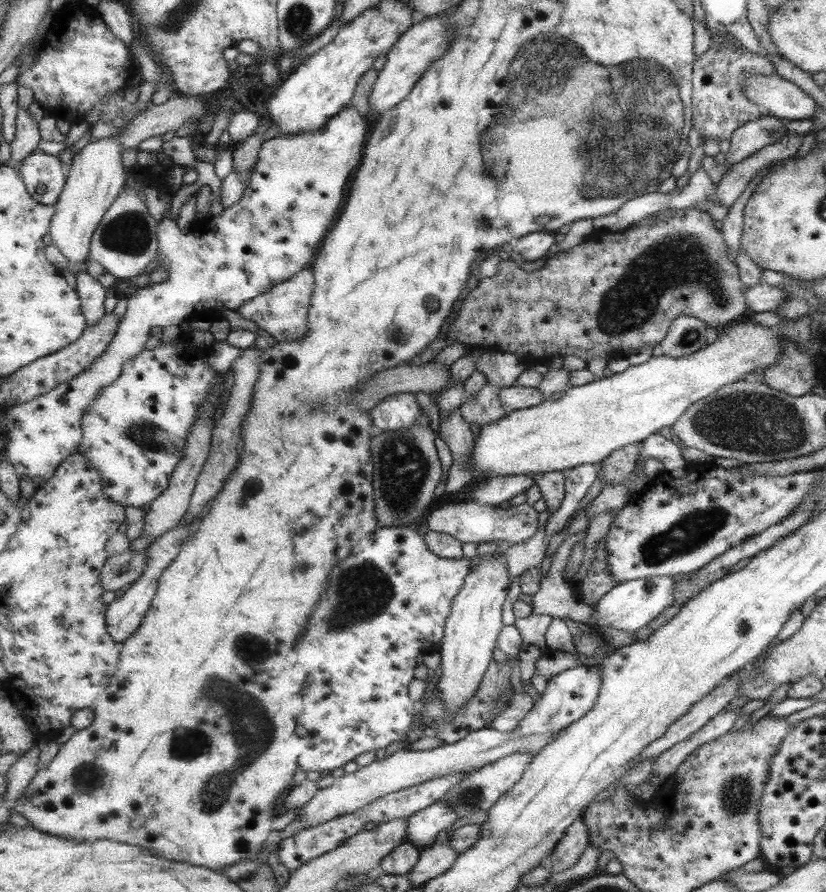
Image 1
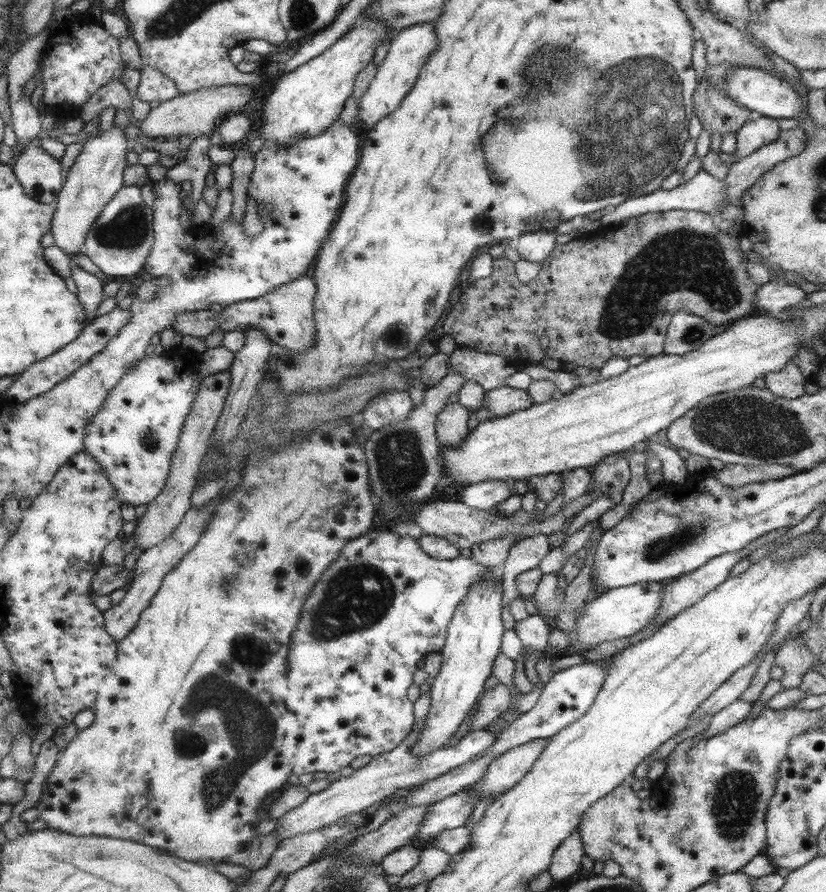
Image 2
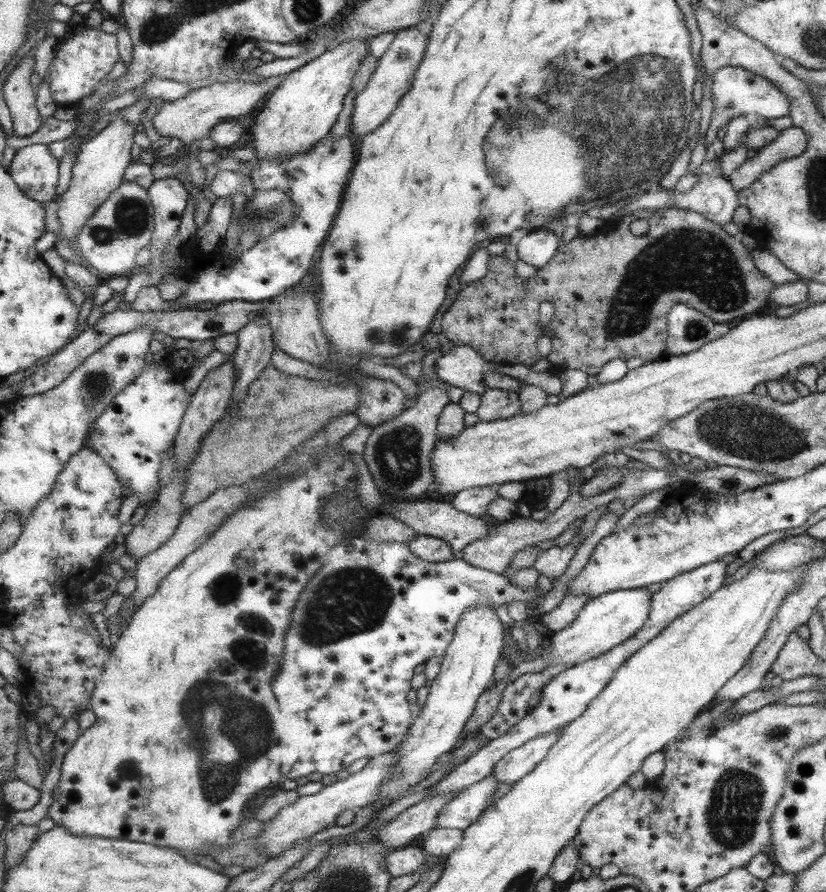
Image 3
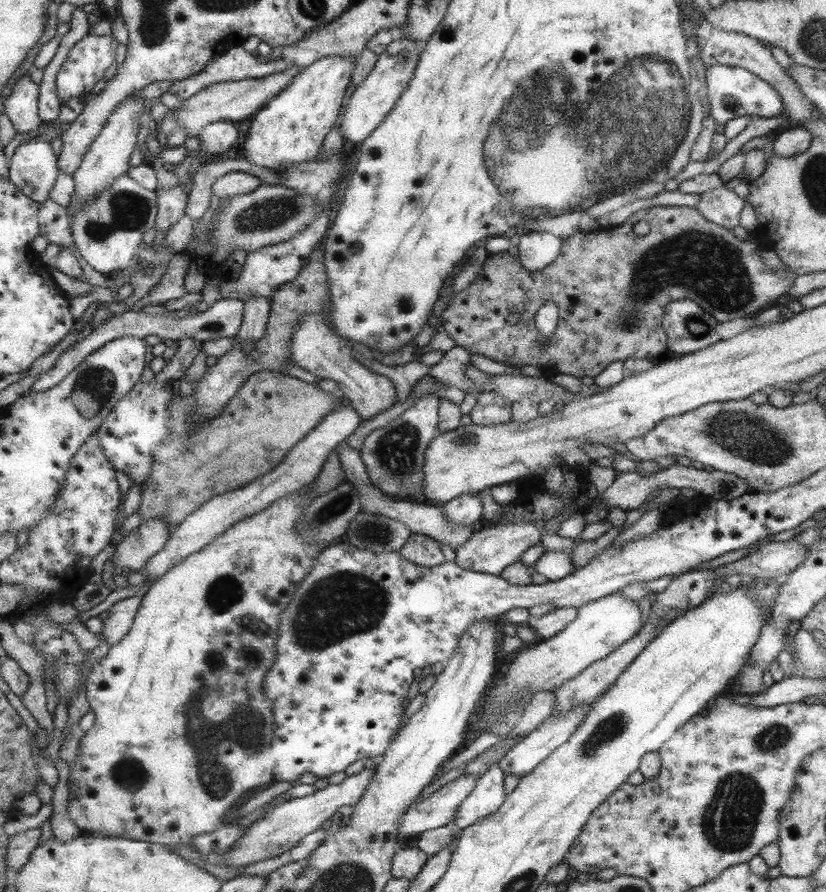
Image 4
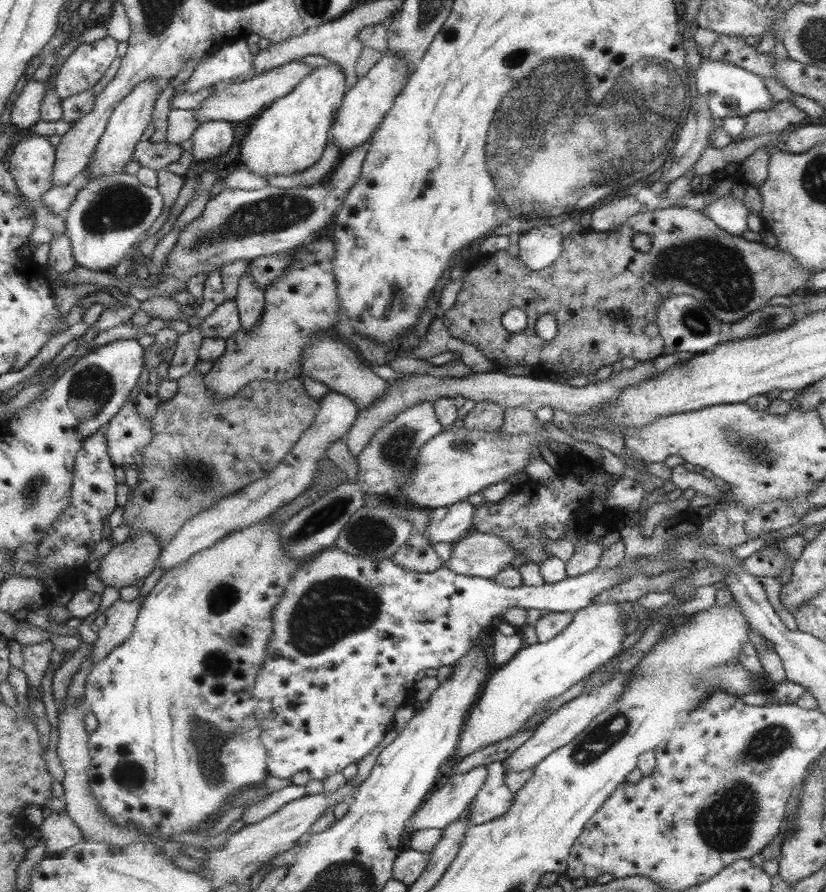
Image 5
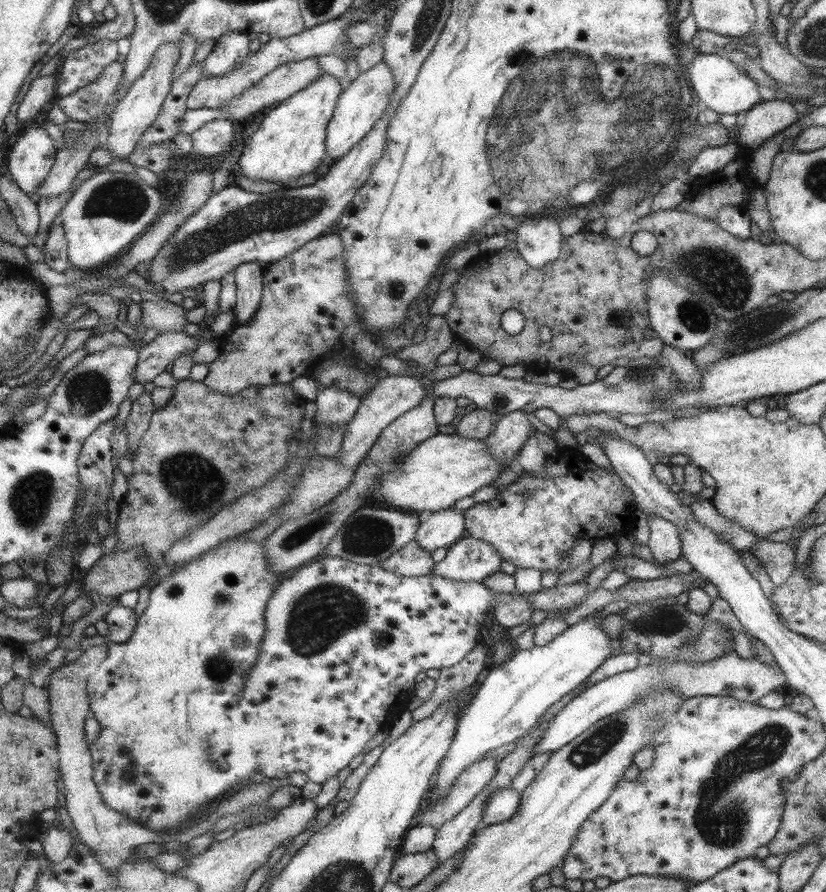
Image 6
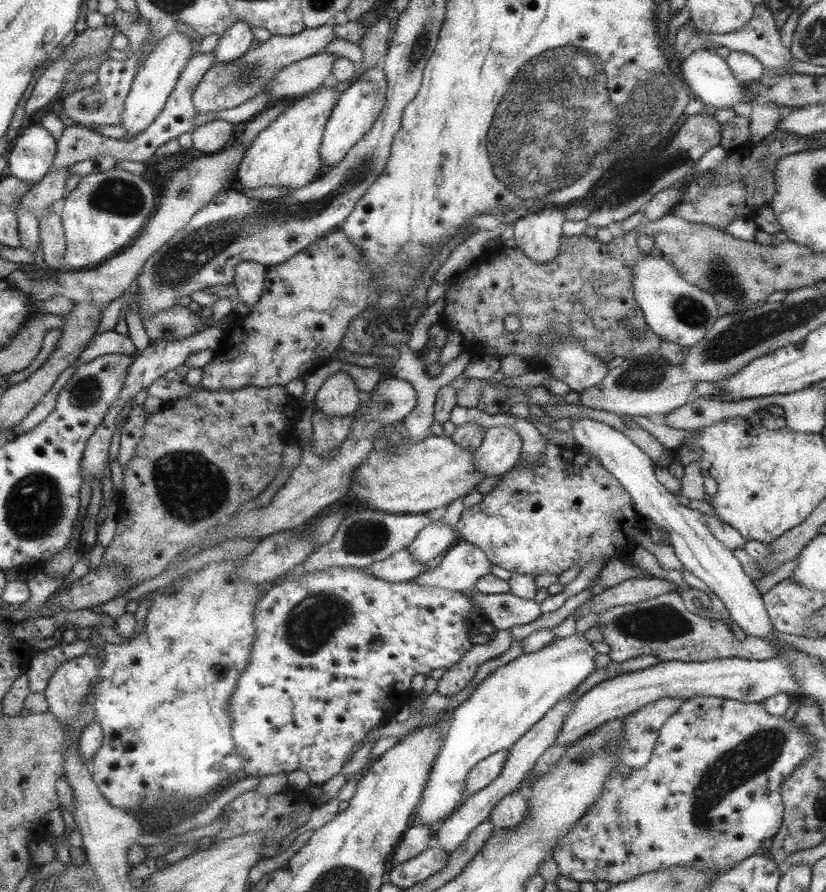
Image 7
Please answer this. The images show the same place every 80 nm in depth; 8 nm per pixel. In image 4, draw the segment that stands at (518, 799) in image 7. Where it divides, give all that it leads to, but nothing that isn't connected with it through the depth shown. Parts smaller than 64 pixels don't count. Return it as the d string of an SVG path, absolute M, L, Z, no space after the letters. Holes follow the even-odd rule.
M498 763L490 764L489 770L482 774L476 789L466 798L458 815L452 820L453 826L463 830L493 814L506 797L503 778L504 774Z

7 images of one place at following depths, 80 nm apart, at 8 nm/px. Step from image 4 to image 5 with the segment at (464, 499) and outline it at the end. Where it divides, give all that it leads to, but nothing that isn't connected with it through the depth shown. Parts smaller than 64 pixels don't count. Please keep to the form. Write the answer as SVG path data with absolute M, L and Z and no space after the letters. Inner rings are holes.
M466 500L453 506L432 509L425 535L432 544L457 544L474 532L473 510L475 505Z

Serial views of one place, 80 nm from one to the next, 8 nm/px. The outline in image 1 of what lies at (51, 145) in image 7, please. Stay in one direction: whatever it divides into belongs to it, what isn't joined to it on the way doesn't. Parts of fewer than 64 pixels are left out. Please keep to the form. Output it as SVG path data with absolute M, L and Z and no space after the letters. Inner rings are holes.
M35 149L19 168L29 194L40 204L56 205L67 182L67 169L57 156Z

